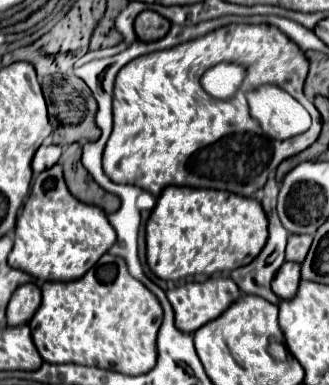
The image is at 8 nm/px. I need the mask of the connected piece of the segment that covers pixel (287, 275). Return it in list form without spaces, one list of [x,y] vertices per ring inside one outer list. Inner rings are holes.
[[[284,262],[272,280],[272,290],[280,298],[286,300],[286,298],[294,296],[294,292],[298,290],[298,284],[300,284],[300,264],[298,262]]]

